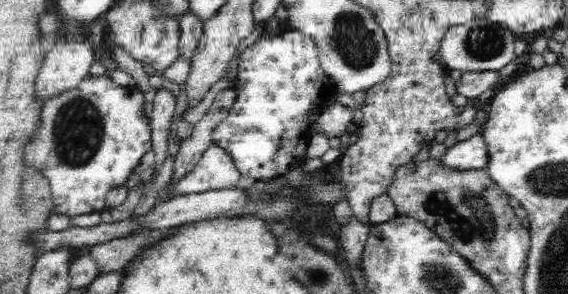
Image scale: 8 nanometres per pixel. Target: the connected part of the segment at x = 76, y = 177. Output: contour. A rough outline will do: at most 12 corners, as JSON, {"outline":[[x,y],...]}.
{"outline":[[105,74],[42,105],[24,161],[49,216],[103,210],[152,148],[144,95]]}

